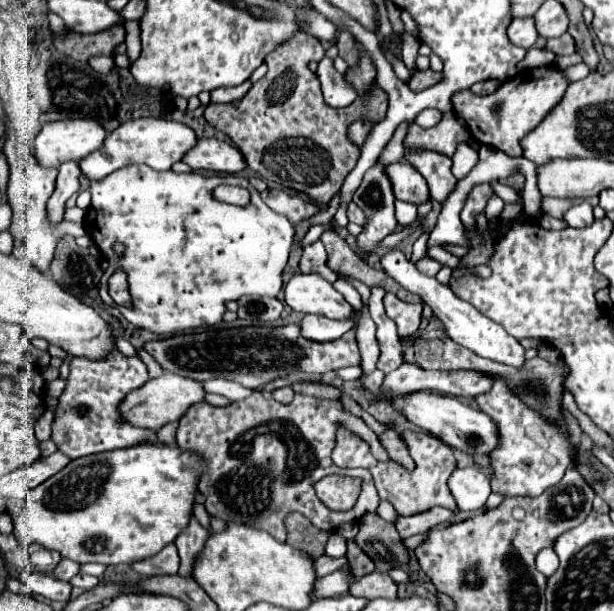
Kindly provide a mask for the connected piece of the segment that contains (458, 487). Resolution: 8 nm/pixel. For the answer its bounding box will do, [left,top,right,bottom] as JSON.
[449,468,491,512]

